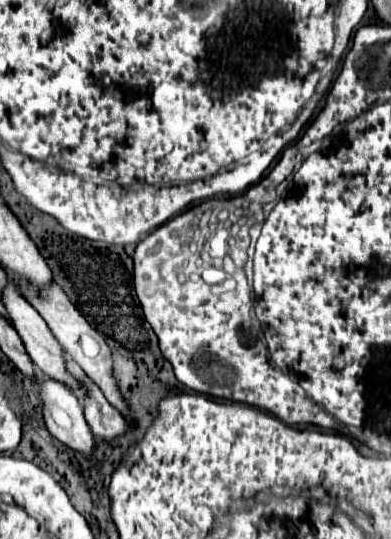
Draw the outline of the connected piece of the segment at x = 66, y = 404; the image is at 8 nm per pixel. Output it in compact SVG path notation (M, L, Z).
M46 376L40 382L40 394L50 434L80 452L84 458L92 458L96 452L96 440L84 420L84 410L78 398L64 384Z

